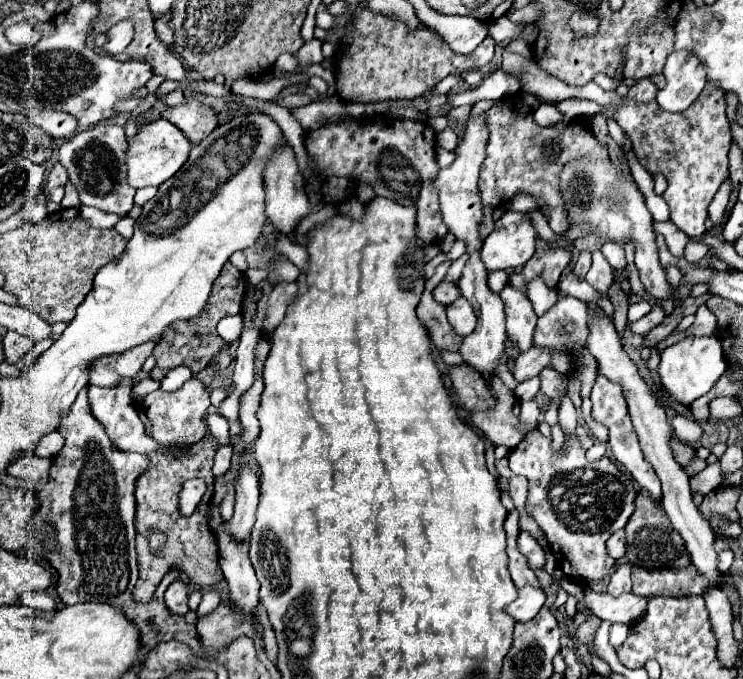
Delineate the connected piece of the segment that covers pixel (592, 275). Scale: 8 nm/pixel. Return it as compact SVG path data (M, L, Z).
M600 250L592 252L592 266L590 266L590 272L586 274L586 282L594 290L598 290L604 298L608 298L608 288L614 282L614 274L612 274L610 264L606 262L606 258L602 256Z

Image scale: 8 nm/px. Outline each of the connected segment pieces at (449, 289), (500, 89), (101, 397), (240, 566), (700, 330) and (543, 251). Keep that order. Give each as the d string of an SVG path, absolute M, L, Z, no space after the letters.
M440 282L440 284L436 286L436 290L434 290L434 300L436 300L436 302L440 302L440 304L444 304L444 306L452 304L458 296L460 296L460 290L458 290L458 286L456 286L456 284Z
M502 68L494 70L484 78L484 82L478 88L458 92L458 94L448 94L448 100L452 106L468 105L473 106L480 100L500 100L504 96L512 96L520 92L520 80Z
M124 378L124 380L118 380L116 386L112 388L100 388L100 386L90 386L88 390L88 402L90 402L90 408L94 412L94 416L104 424L112 444L116 444L116 448L120 450L126 450L126 452L140 452L140 454L150 454L150 452L168 452L172 456L180 456L180 452L184 452L186 448L184 446L168 446L168 444L160 444L156 440L152 440L144 426L142 426L142 420L134 408L134 402L130 398L130 392L132 392L132 378Z
M226 526L218 528L218 548L220 548L220 568L224 572L224 580L230 590L230 600L248 616L254 616L258 606L258 590L260 582L254 574L254 568L248 560L248 542L236 544L232 536L228 536Z
M702 304L695 313L695 321L686 332L686 337L712 336L717 326L714 314L708 309L706 304Z
M538 238L536 242L536 252L534 256L528 260L528 264L524 266L524 270L520 274L512 274L510 276L510 286L524 290L526 282L530 282L532 278L544 278L548 288L556 288L562 270L568 266L572 254L564 248L550 248L546 240Z

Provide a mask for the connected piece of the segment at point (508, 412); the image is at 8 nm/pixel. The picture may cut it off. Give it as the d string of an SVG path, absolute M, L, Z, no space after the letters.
M498 376L492 378L490 388L496 392L498 404L492 410L486 412L472 412L472 424L496 446L504 444L506 448L514 448L520 444L526 436L524 430L518 428L518 416L520 416L520 404L516 396L498 380Z

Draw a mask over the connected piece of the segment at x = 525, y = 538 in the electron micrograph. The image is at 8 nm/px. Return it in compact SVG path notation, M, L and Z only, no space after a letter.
M520 532L520 540L518 540L518 548L520 552L528 558L528 564L536 570L544 570L546 564L546 552L544 548L528 534L528 532Z

